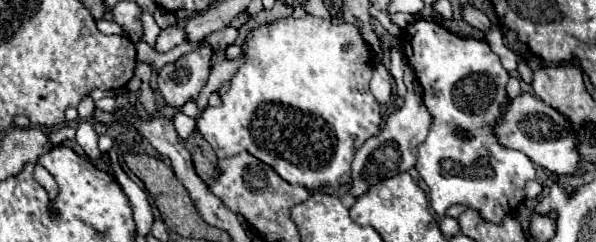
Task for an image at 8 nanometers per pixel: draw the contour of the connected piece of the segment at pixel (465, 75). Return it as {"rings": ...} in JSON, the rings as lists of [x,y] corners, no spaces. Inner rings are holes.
{"rings":[[[426,19],[408,25],[402,43],[408,65],[422,86],[424,105],[433,117],[426,141],[418,145],[416,161],[420,177],[430,187],[432,209],[442,217],[448,207],[464,205],[476,209],[484,221],[500,225],[500,221],[524,201],[524,183],[536,179],[532,161],[520,151],[498,145],[490,129],[508,99],[508,71],[486,41],[462,39]],[[456,129],[470,131],[474,137],[468,141],[460,139],[454,135]]]}

